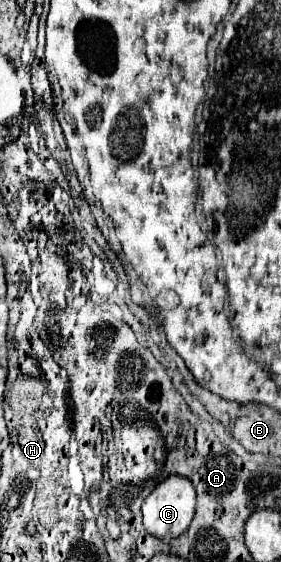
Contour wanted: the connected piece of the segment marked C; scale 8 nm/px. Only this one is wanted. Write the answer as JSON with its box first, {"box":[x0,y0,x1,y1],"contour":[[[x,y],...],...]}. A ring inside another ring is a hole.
{"box":[142,475,196,539],"contour":[[[168,475],[154,487],[154,491],[142,503],[144,527],[150,531],[150,535],[158,539],[174,539],[190,527],[194,517],[194,505],[196,505],[196,489],[190,483],[190,479],[182,475]]]}

